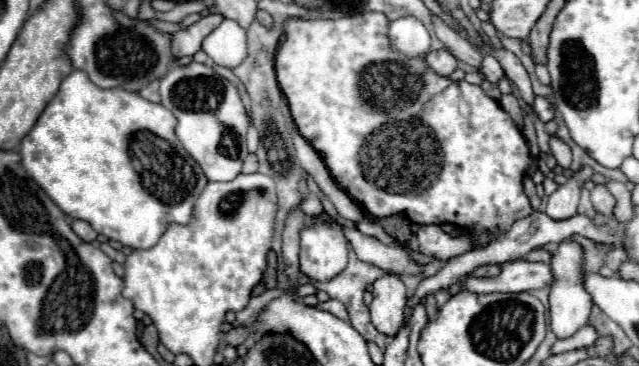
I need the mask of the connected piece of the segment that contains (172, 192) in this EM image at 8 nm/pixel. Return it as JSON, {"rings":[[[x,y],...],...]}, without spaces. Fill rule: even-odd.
{"rings":[[[73,70],[67,78],[63,78],[57,94],[53,96],[53,100],[45,106],[45,110],[41,112],[37,124],[33,126],[33,130],[23,138],[21,142],[21,164],[23,168],[29,172],[29,176],[45,190],[45,194],[65,212],[69,214],[71,218],[79,218],[79,220],[85,220],[89,222],[99,234],[107,236],[109,240],[117,240],[121,242],[123,246],[129,246],[129,248],[151,248],[153,244],[157,244],[157,240],[161,238],[161,234],[165,232],[165,228],[171,224],[171,222],[177,222],[177,224],[187,224],[191,220],[191,210],[193,210],[193,204],[199,196],[199,192],[205,188],[207,184],[207,176],[201,172],[199,164],[185,152],[185,148],[179,144],[173,128],[175,128],[175,116],[161,104],[153,104],[145,98],[141,98],[139,94],[133,94],[133,92],[125,92],[121,88],[113,88],[113,90],[103,90],[103,88],[97,88],[85,72],[81,70]]]}

